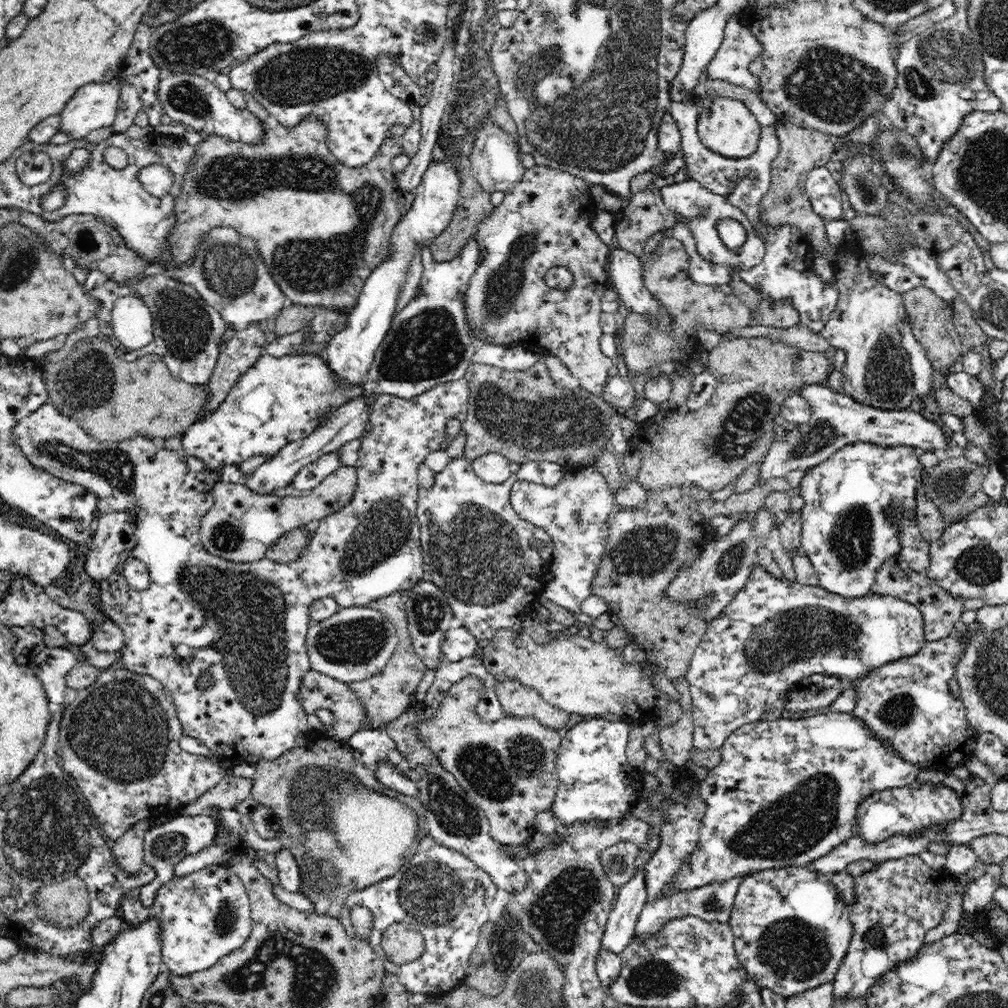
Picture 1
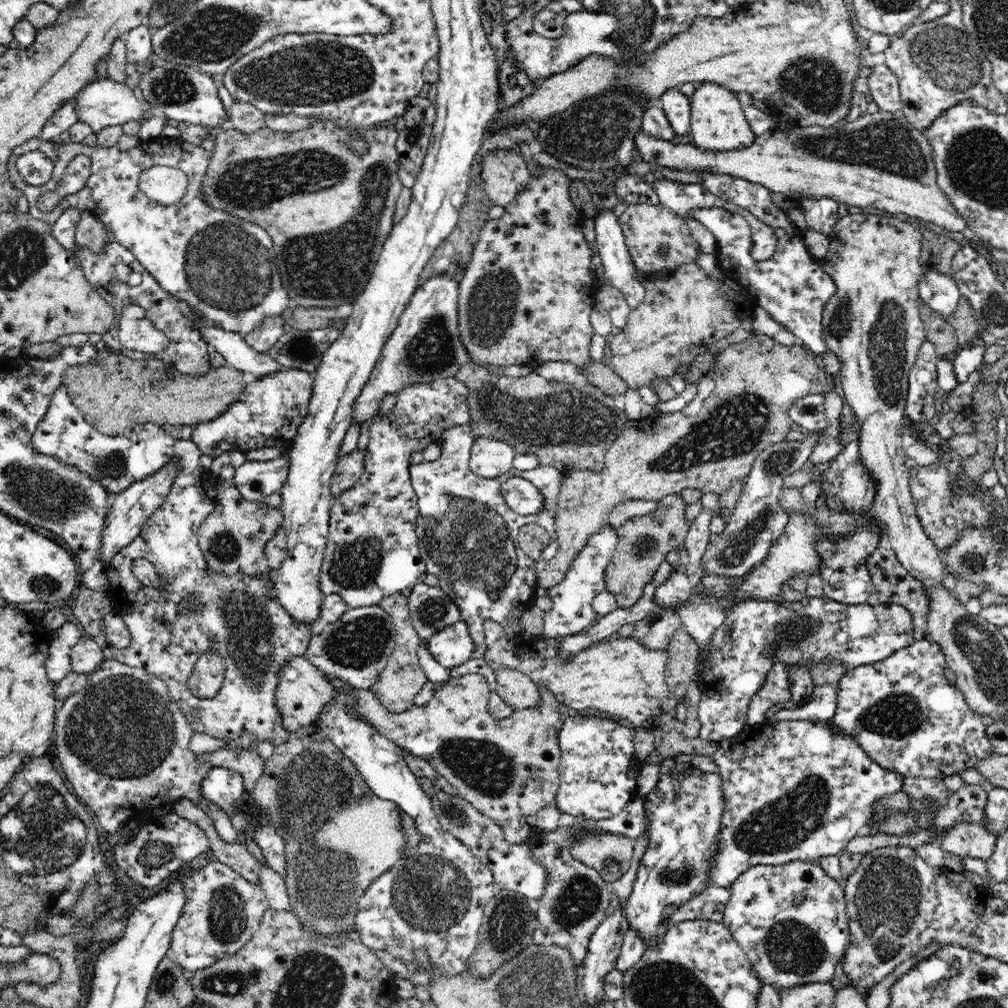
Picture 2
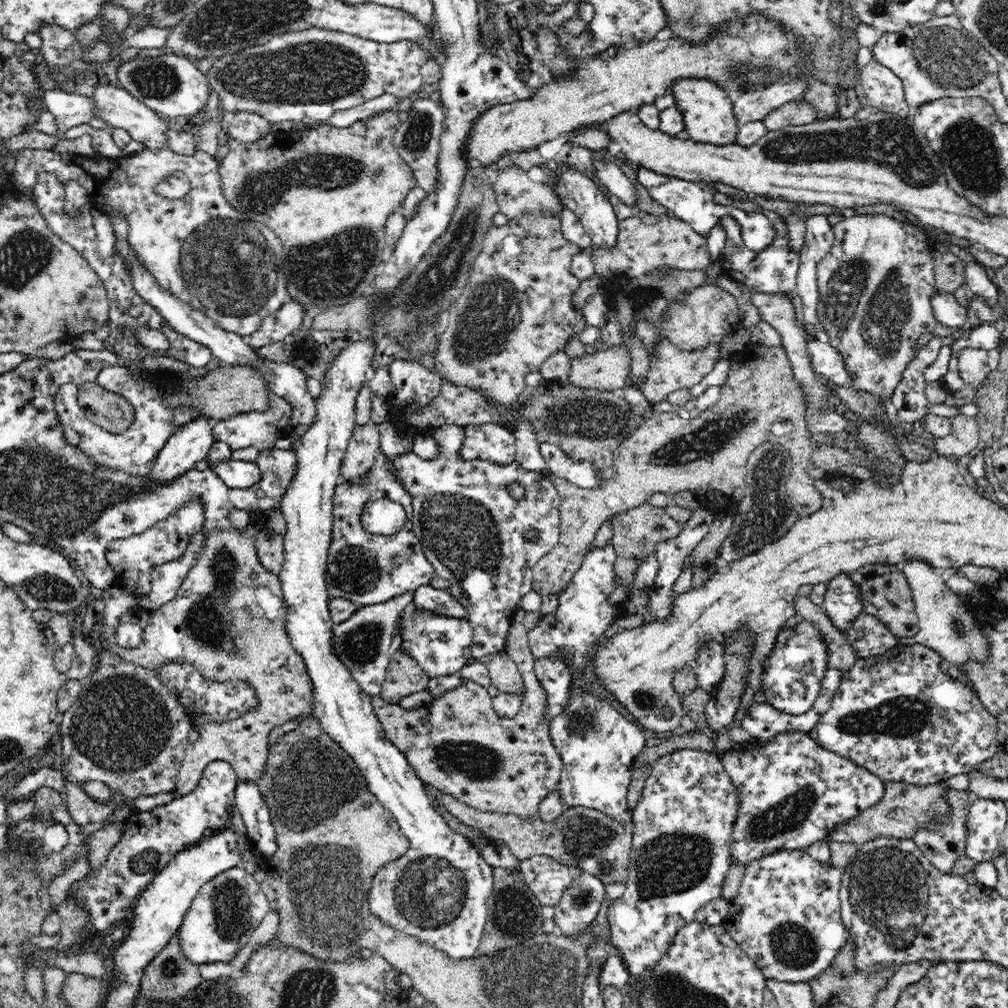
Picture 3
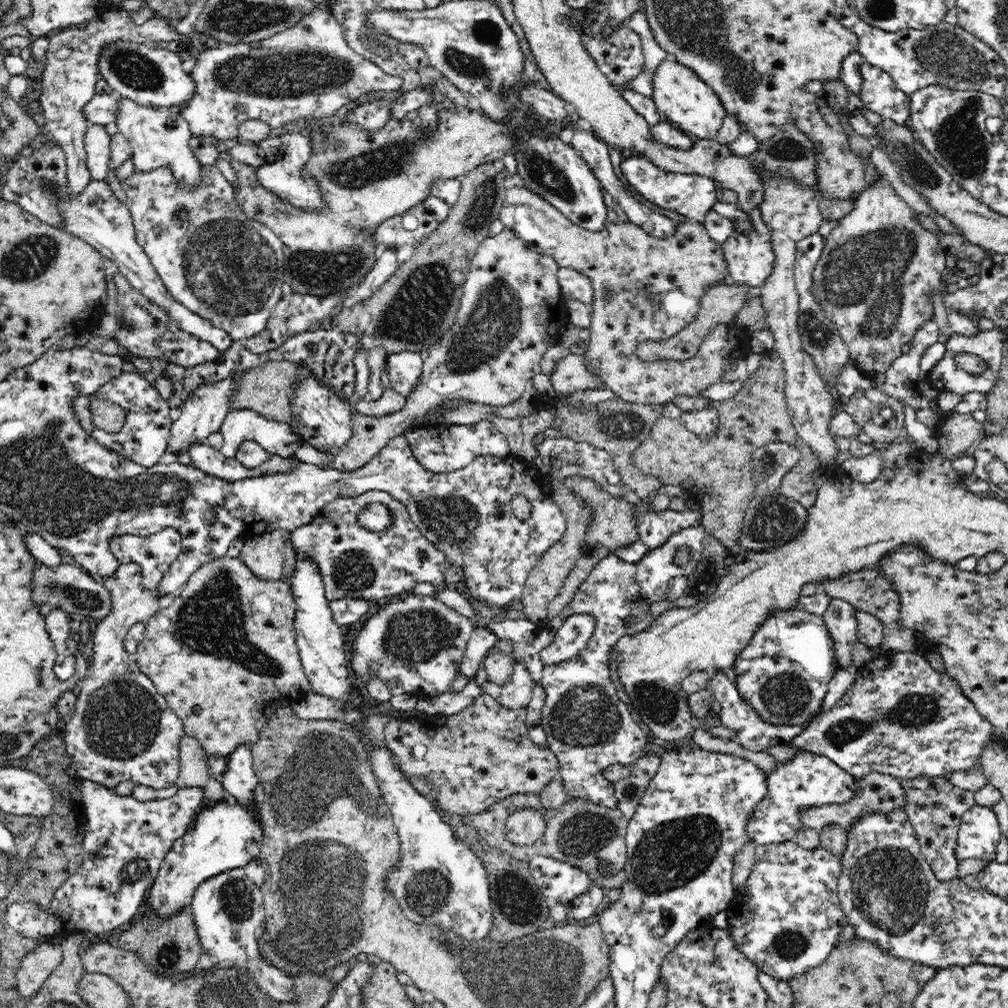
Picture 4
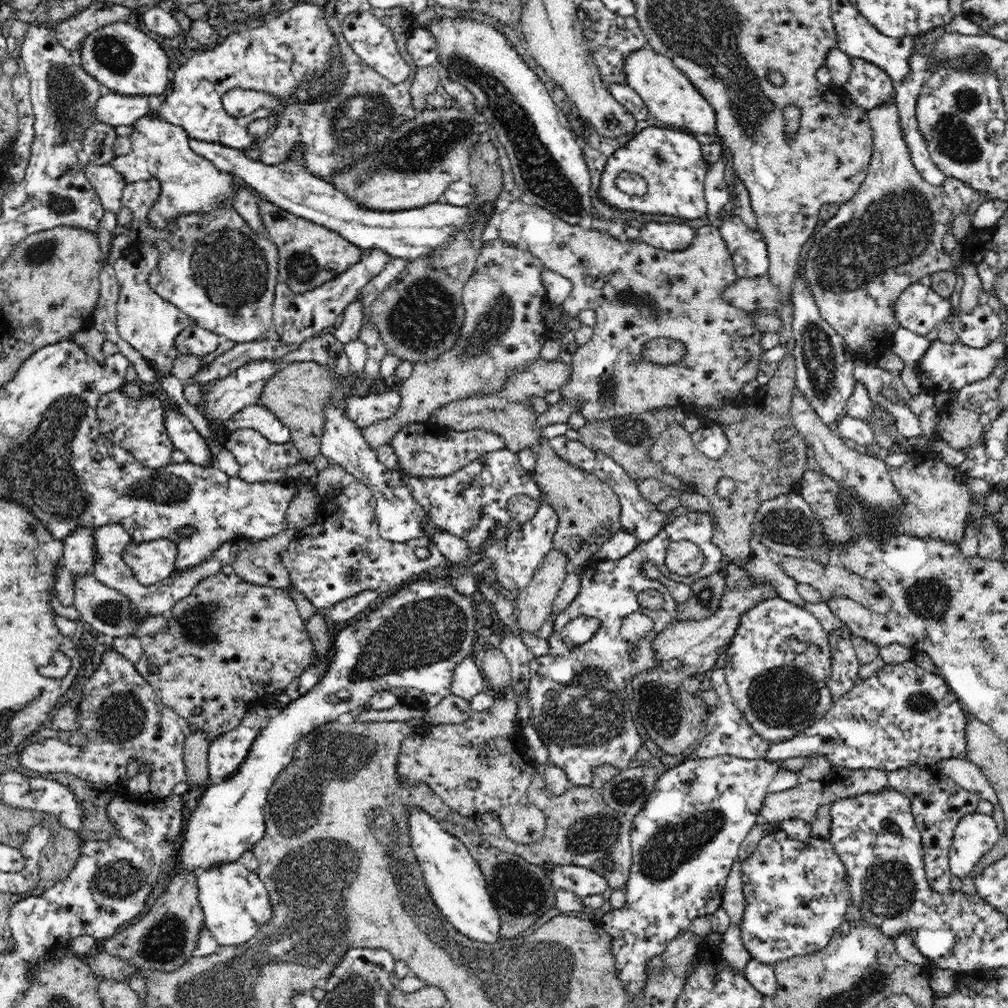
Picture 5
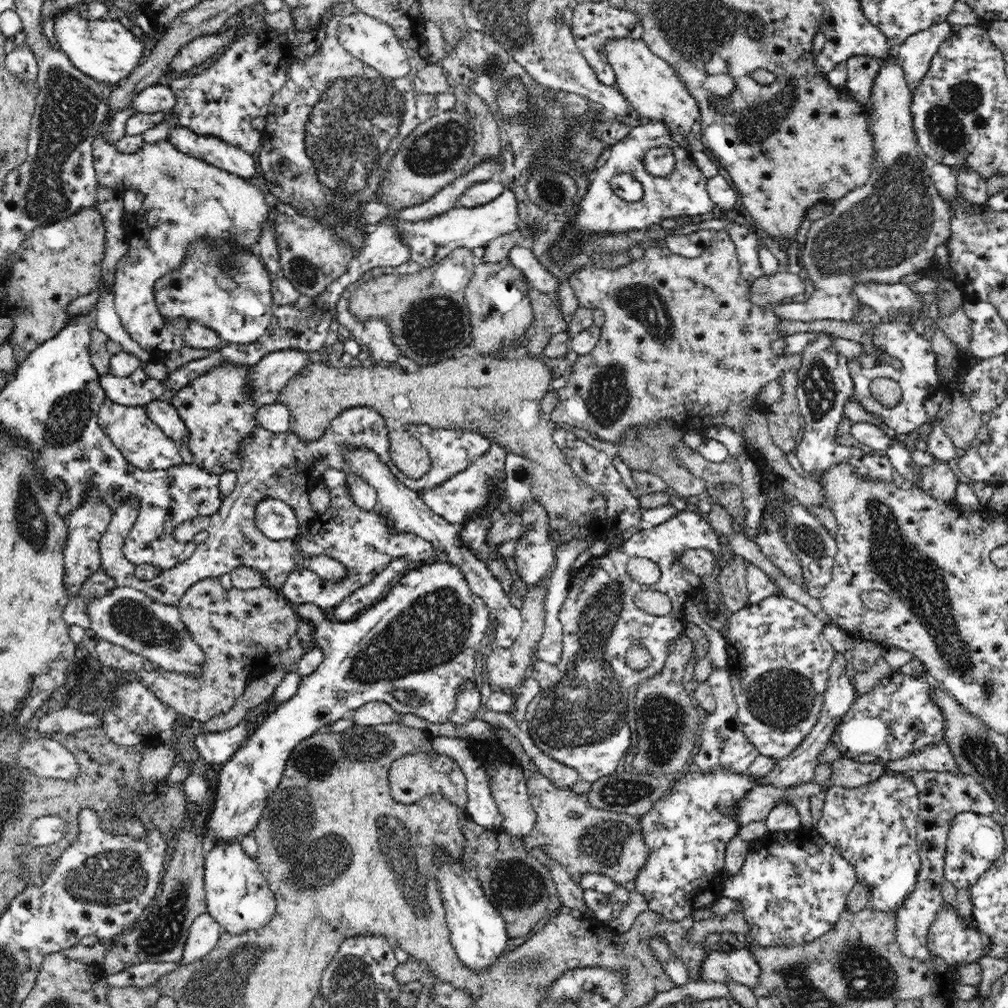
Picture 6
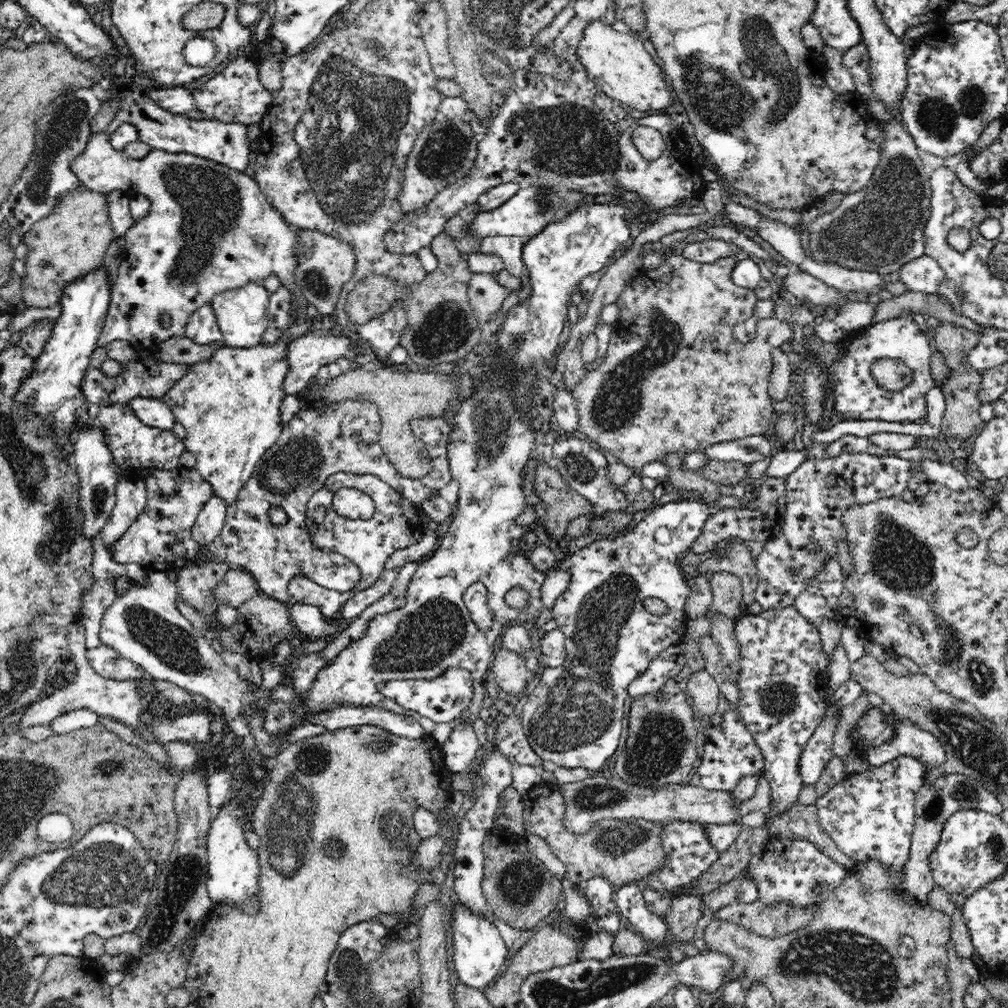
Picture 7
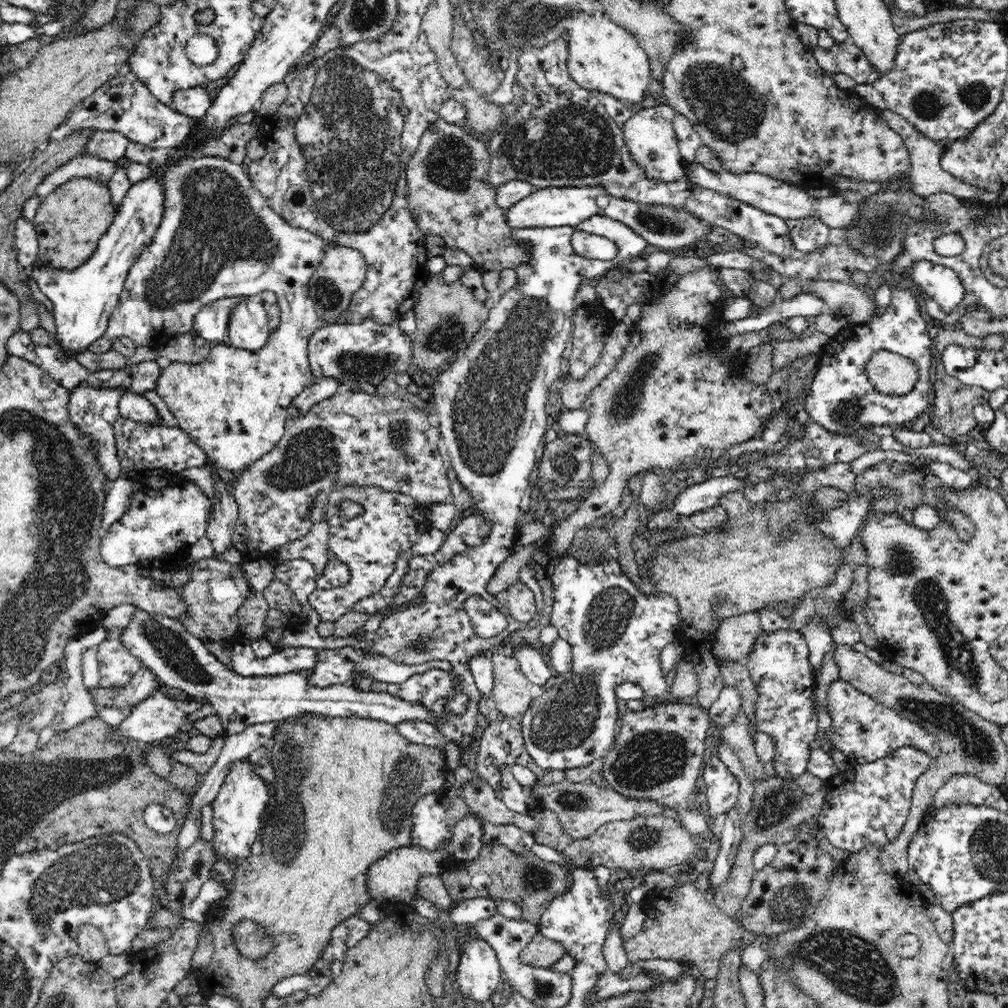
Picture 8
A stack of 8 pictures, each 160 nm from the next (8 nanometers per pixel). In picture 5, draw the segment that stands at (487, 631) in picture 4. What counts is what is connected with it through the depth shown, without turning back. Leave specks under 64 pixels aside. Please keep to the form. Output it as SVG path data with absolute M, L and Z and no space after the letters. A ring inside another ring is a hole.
M472 653L464 660L460 660L460 664L454 670L451 692L468 701L478 692L486 692L489 689L484 675L480 673L478 666L474 663Z

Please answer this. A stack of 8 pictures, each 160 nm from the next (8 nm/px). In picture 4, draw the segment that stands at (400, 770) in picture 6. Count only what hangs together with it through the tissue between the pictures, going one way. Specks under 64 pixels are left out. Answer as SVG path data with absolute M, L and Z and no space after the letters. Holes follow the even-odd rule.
M483 692L460 712L448 715L448 718L446 715L432 715L432 726L428 720L387 720L383 732L387 748L395 754L400 770L414 779L426 779L438 793L437 802L442 809L461 816L476 815L513 795L539 795L559 771L555 753L548 746L532 742L528 734L527 712L526 707L502 707L494 697ZM532 808L512 812L505 824L505 835L512 844L530 845L545 832L544 816Z

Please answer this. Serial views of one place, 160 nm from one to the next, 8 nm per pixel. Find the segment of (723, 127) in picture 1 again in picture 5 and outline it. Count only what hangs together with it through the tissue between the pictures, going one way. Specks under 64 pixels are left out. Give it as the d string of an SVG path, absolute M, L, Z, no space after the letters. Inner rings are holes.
M642 48L626 58L625 71L626 84L640 95L649 110L649 116L654 116L667 127L674 126L674 129L688 128L690 133L714 134L714 128L717 127L715 109L670 58Z

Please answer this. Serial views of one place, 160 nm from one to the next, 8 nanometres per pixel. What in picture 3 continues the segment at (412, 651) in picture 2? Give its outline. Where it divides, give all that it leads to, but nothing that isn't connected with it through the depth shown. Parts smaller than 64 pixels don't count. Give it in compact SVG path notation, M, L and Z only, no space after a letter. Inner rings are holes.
M395 647L379 696L390 704L398 704L405 696L426 690L428 683L429 676L419 661L406 649Z

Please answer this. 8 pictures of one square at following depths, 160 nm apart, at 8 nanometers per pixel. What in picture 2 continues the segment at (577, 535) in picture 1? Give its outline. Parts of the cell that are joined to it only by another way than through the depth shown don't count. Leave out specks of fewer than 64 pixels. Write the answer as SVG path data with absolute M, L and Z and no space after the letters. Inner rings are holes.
M510 477L503 482L501 495L518 515L538 515L548 510L546 496L531 481L522 477ZM606 522L577 550L576 557L569 565L564 580L547 589L546 594L551 599L552 608L543 616L544 631L542 637L574 636L584 632L588 626L590 627L590 623L595 617L592 610L592 598L605 591L605 572L618 541L617 531Z

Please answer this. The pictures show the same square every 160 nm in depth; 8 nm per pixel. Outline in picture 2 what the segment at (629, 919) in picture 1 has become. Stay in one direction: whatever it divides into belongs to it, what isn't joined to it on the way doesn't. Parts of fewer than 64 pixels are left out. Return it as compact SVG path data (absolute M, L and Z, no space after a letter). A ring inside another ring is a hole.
M621 902L619 907L619 910L606 916L596 927L587 946L587 956L581 971L583 978L579 987L588 1005L600 999L606 999L604 996L605 974L615 968L624 935L629 929L627 918L621 913Z

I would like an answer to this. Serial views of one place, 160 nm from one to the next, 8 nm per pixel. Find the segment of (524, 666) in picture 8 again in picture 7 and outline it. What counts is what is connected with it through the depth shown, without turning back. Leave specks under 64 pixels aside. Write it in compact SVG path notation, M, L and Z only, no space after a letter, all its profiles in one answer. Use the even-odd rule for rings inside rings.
M522 624L509 625L504 630L504 635L501 638L503 648L517 652L525 658L525 665L529 672L536 674L539 671L538 650L534 650L532 639Z

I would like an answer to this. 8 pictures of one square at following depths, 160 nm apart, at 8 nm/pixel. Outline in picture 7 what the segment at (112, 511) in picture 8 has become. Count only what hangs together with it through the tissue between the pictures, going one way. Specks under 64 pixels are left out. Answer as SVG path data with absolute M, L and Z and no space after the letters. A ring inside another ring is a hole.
M98 535L93 541L93 562L91 576L94 576L94 584L88 588L88 592L82 596L82 604L80 604L79 620L85 626L86 636L85 645L87 650L90 648L96 648L97 645L101 645L102 641L99 637L99 632L102 624L102 616L106 612L106 608L114 602L117 598L115 593L115 578L121 577L122 575L130 578L133 583L137 583L142 580L142 586L146 585L146 579L148 578L148 573L140 564L135 562L128 562L128 564L118 564L114 562L106 547L100 542L101 536Z

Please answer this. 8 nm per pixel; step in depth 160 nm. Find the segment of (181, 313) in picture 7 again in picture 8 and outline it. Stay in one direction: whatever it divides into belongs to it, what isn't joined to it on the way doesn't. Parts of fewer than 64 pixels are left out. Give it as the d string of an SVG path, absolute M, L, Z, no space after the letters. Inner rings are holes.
M83 152L44 178L34 193L46 198L48 193L72 178L88 178L95 182L108 183L116 171L118 171L118 161L100 157L96 153ZM182 156L182 158L168 157L163 164L159 164L158 161L152 159L145 164L138 164L135 161L128 161L125 166L125 174L128 175L130 183L140 183L144 179L155 176L157 182L160 182L161 192L164 194L164 204L162 204L161 220L157 226L156 232L153 233L152 240L146 245L146 248L142 250L141 256L134 262L132 268L129 269L127 280L125 281L123 292L119 298L118 304L109 319L108 329L104 334L96 339L91 346L88 346L87 350L95 352L96 354L108 352L111 350L112 342L116 338L130 338L136 346L156 346L161 347L173 336L178 336L180 333L188 333L193 329L193 321L196 314L200 312L201 308L208 303L227 298L246 298L252 295L260 295L260 292L271 291L276 294L277 305L281 312L280 325L270 333L266 344L256 350L256 352L250 352L241 348L234 348L230 345L215 344L208 356L204 359L204 362L198 364L171 362L166 368L161 368L160 376L156 381L156 393L160 398L166 402L166 405L170 412L175 416L179 422L179 428L184 430L186 434L190 435L192 442L200 447L205 452L205 466L209 468L209 472L212 474L213 480L213 496L211 501L213 504L213 515L209 520L208 529L206 530L206 537L211 540L213 549L216 553L226 552L229 549L229 541L232 540L234 525L238 516L238 505L234 495L234 484L236 484L236 478L247 470L248 466L258 460L263 454L270 452L276 446L276 443L282 438L285 431L285 420L288 418L288 406L290 402L296 398L305 388L312 386L316 382L316 377L312 375L312 371L309 370L308 360L308 338L312 334L316 333L317 329L323 326L323 323L317 317L316 310L313 306L312 299L309 296L308 284L312 279L314 266L322 260L325 252L325 240L320 238L319 235L315 235L310 231L302 228L296 228L291 224L288 224L287 220L284 220L281 216L278 216L268 205L267 200L261 195L261 192L256 190L254 184L252 184L249 175L244 171L241 164L236 164L226 157L212 157L212 156Z

